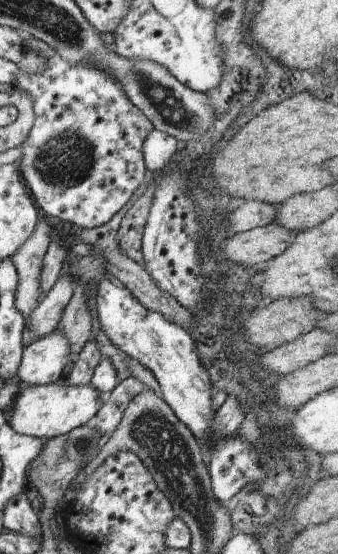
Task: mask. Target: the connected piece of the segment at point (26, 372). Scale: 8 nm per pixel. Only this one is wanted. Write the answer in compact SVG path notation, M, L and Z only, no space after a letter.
M54 329L48 336L36 339L23 350L19 367L21 383L38 386L62 382L71 359L69 339Z

